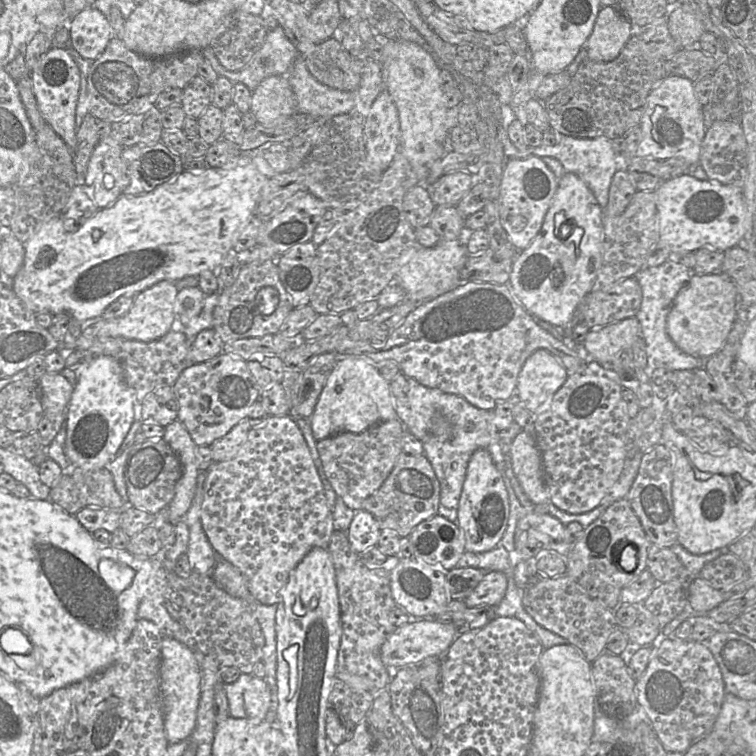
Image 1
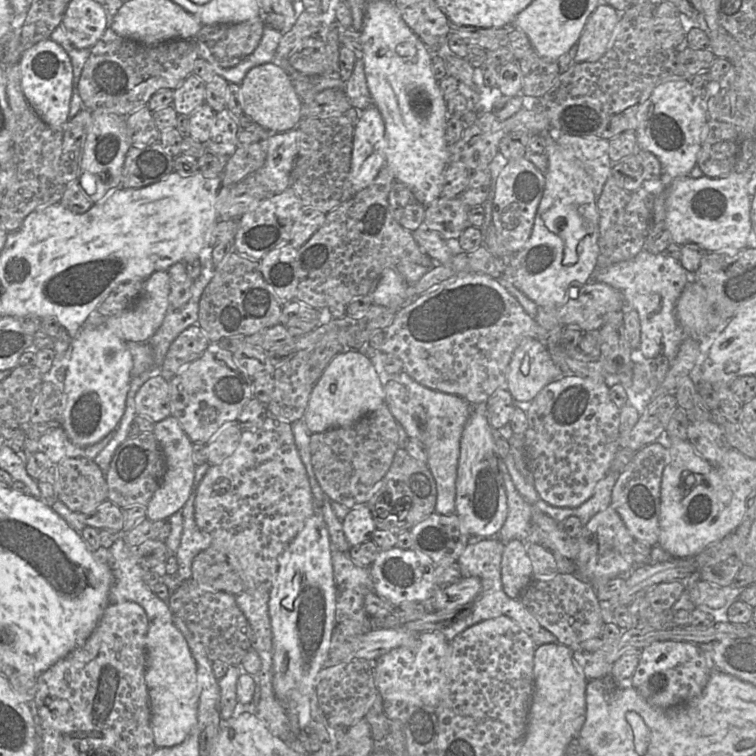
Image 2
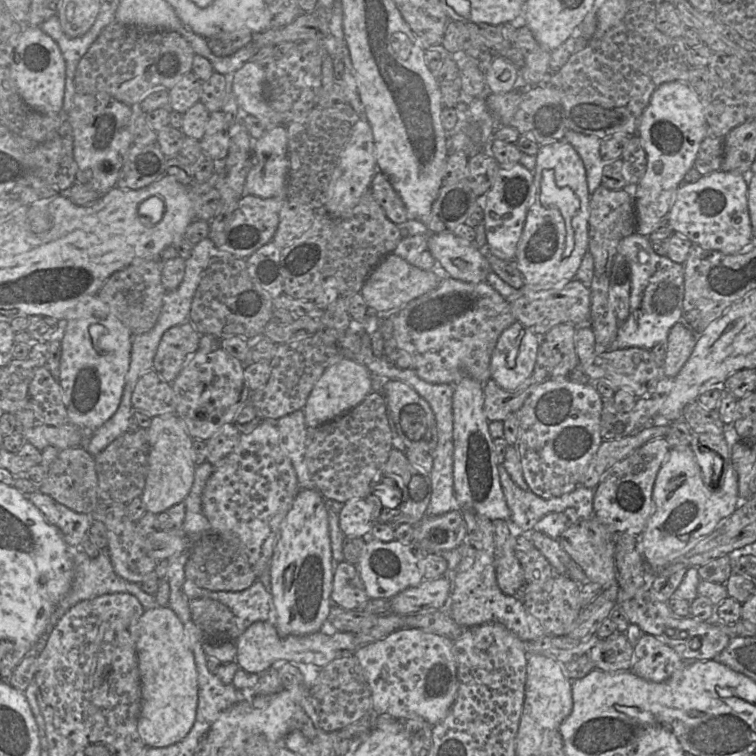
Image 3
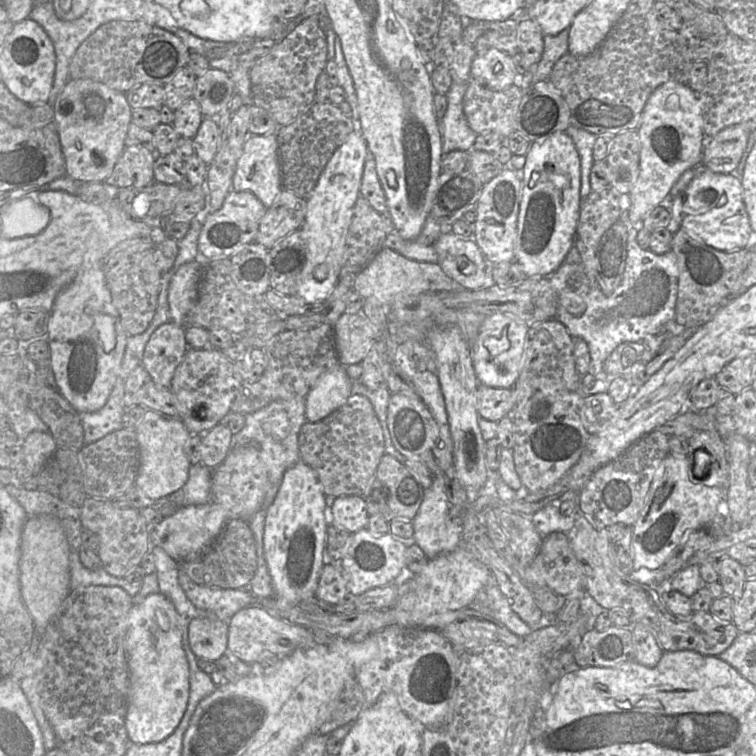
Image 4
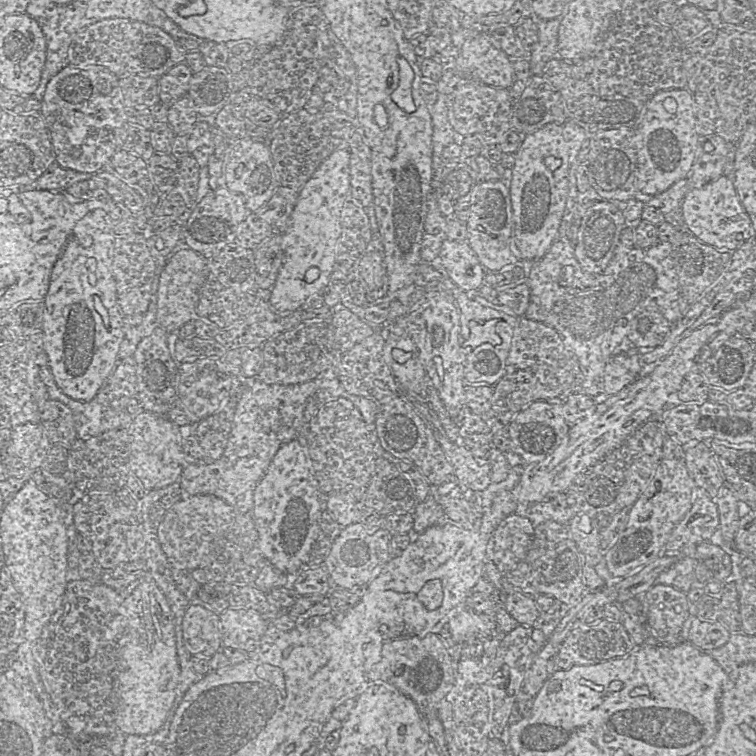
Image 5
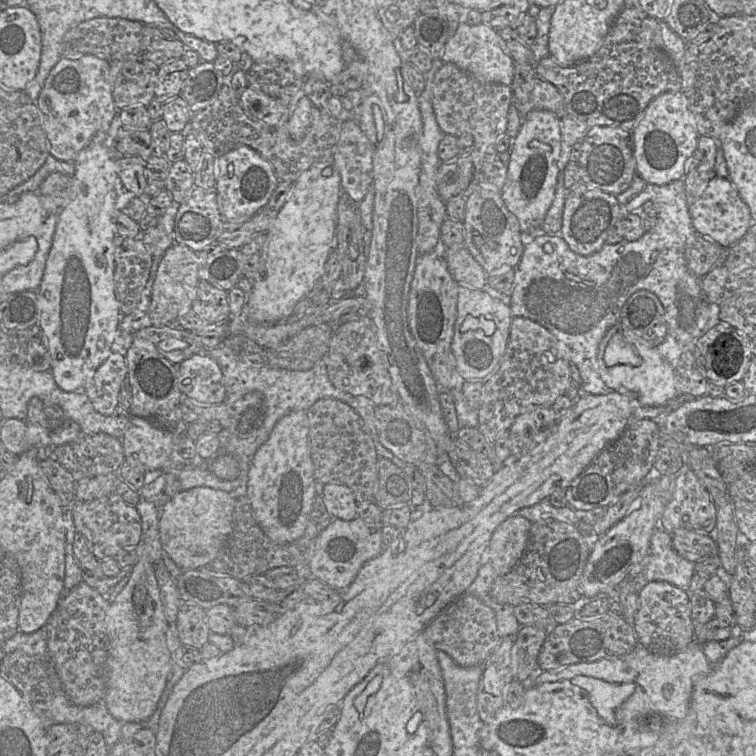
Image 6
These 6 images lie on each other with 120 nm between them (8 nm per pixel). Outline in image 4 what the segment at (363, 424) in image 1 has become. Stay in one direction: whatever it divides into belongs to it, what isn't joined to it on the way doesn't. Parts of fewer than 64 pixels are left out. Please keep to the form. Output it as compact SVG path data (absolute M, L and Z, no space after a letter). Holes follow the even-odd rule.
M339 365L321 375L306 396L306 420L319 422L344 405L352 395L351 380Z

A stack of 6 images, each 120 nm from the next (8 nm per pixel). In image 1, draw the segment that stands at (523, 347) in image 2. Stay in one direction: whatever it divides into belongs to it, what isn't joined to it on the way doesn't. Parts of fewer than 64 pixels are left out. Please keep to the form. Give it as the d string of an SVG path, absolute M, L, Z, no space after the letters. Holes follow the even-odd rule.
M538 349L524 362L518 375L515 393L520 397L524 407L534 414L534 412L541 411L543 405L549 403L567 377L568 372L553 354L544 349Z

